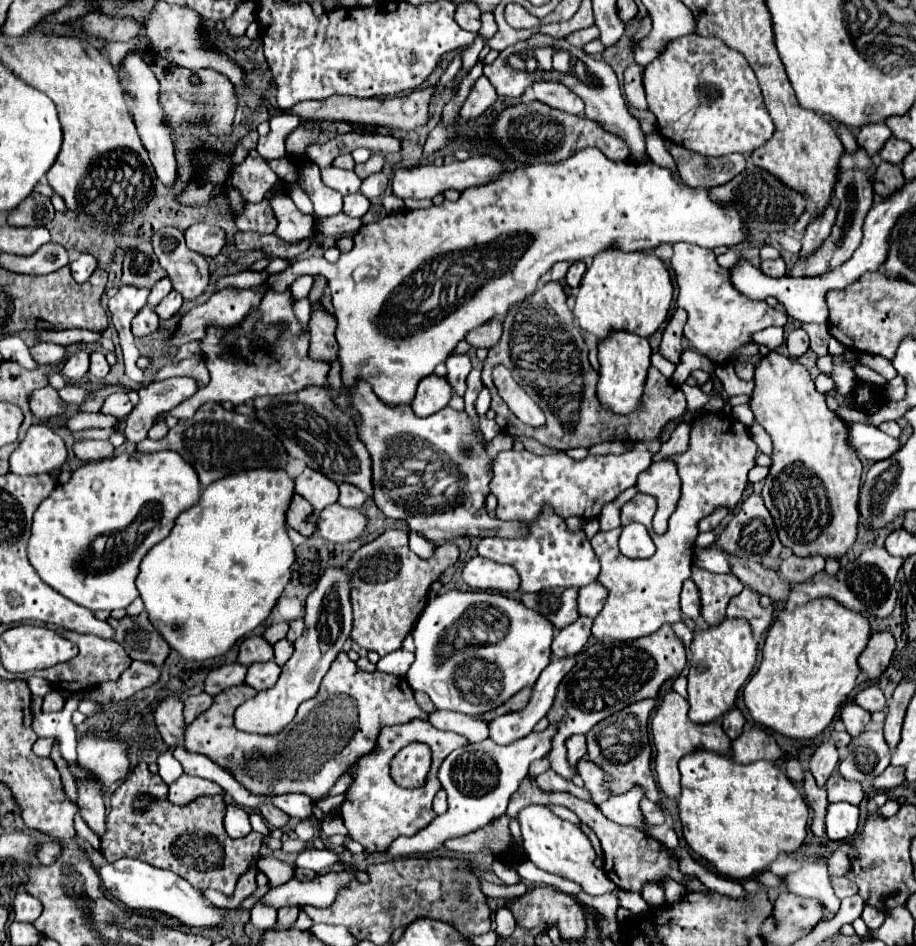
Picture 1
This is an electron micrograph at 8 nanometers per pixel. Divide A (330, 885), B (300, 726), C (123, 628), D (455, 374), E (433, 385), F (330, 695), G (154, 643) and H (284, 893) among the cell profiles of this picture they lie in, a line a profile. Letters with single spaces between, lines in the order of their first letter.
A H
B F
C G
D
E

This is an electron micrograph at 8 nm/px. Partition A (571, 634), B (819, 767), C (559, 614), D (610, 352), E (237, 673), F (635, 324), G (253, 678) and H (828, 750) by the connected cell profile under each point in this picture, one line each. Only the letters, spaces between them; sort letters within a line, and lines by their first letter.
A
B H
C
D
E
F
G

